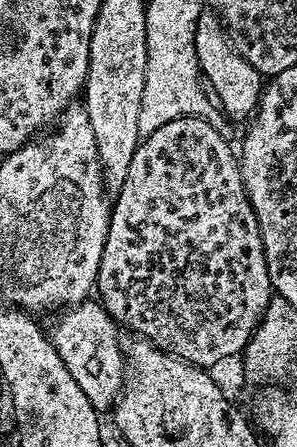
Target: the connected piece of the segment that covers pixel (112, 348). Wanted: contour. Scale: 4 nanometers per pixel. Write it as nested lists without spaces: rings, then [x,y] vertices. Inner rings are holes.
[[[94,298],[63,309],[55,318],[53,328],[50,328],[50,339],[57,354],[76,384],[92,401],[92,406],[99,412],[107,411],[120,393],[124,376],[124,353],[121,342],[118,342],[120,330],[117,323],[103,308],[101,301]]]

